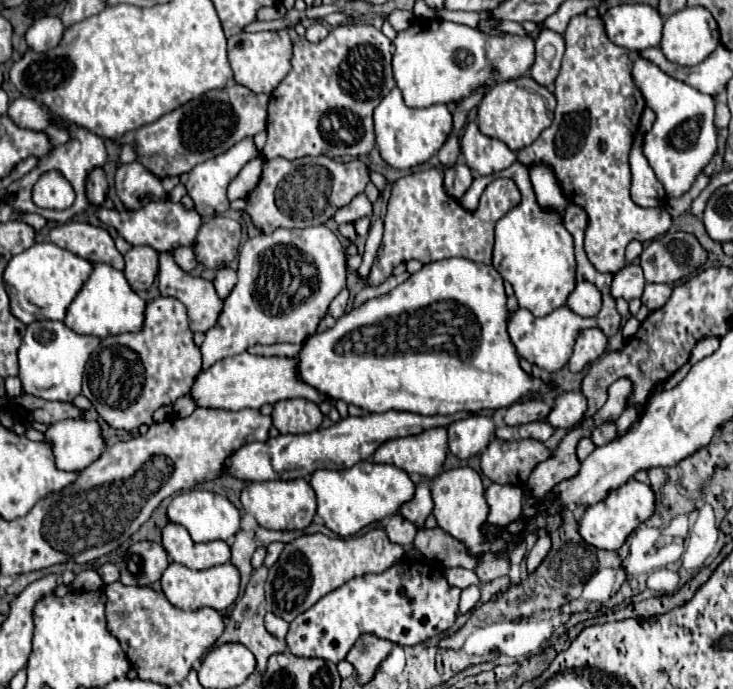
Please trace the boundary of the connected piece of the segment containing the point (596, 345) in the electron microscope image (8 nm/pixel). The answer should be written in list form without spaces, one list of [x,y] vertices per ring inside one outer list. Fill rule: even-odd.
[[[600,329],[580,331],[576,345],[574,345],[574,353],[568,361],[568,369],[572,373],[582,371],[588,363],[598,359],[604,353],[604,349],[606,349],[606,335]]]

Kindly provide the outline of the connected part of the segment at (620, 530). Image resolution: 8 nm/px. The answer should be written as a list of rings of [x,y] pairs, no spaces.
[[[630,479],[624,485],[620,485],[618,489],[610,491],[606,495],[606,499],[602,499],[586,509],[586,513],[582,515],[582,519],[578,523],[578,533],[582,535],[582,539],[586,543],[594,545],[596,549],[618,551],[622,547],[622,543],[626,541],[626,537],[642,521],[646,521],[652,513],[654,513],[654,491],[648,485],[644,485],[636,479]]]

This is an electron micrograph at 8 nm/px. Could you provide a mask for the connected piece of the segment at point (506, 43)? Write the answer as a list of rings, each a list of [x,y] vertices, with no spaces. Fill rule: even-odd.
[[[442,19],[414,21],[408,29],[398,31],[394,45],[394,81],[408,107],[430,107],[436,103],[452,105],[466,99],[478,85],[492,85],[528,73],[534,63],[534,39],[530,37],[490,37],[468,25]]]

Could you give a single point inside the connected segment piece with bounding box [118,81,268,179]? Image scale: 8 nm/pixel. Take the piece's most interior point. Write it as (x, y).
(205, 127)

